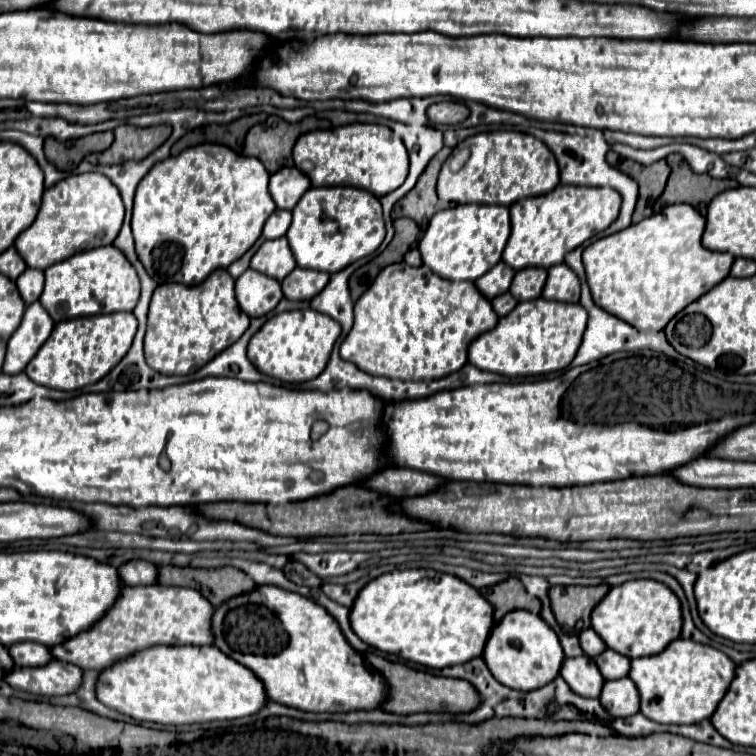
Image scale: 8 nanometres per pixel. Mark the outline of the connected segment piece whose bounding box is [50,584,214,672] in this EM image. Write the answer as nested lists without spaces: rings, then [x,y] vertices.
[[[126,586],[120,602],[96,630],[70,638],[64,646],[54,646],[50,652],[56,660],[76,664],[82,670],[106,670],[116,662],[152,648],[152,646],[212,646],[212,616],[214,606],[196,590],[184,590],[178,586]]]

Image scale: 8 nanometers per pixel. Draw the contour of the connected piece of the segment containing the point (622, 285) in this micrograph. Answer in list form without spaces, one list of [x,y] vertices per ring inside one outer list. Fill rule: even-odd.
[[[672,204],[666,206],[662,212],[628,226],[626,230],[592,242],[588,248],[584,248],[582,262],[586,270],[586,282],[596,306],[636,326],[636,330],[662,330],[682,308],[686,308],[690,302],[712,290],[730,272],[734,256],[702,248],[702,232],[704,218],[692,206]]]

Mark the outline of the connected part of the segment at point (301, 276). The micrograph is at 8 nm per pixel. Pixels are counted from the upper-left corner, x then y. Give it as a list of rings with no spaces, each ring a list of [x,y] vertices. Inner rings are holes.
[[[294,268],[282,280],[282,292],[284,292],[284,298],[288,300],[312,300],[316,294],[322,292],[328,280],[330,280],[330,274],[324,274],[318,270]]]

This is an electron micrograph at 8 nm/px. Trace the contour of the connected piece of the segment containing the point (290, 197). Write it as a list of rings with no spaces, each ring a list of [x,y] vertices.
[[[284,168],[270,176],[270,196],[284,210],[292,210],[308,188],[310,178],[296,168]]]

